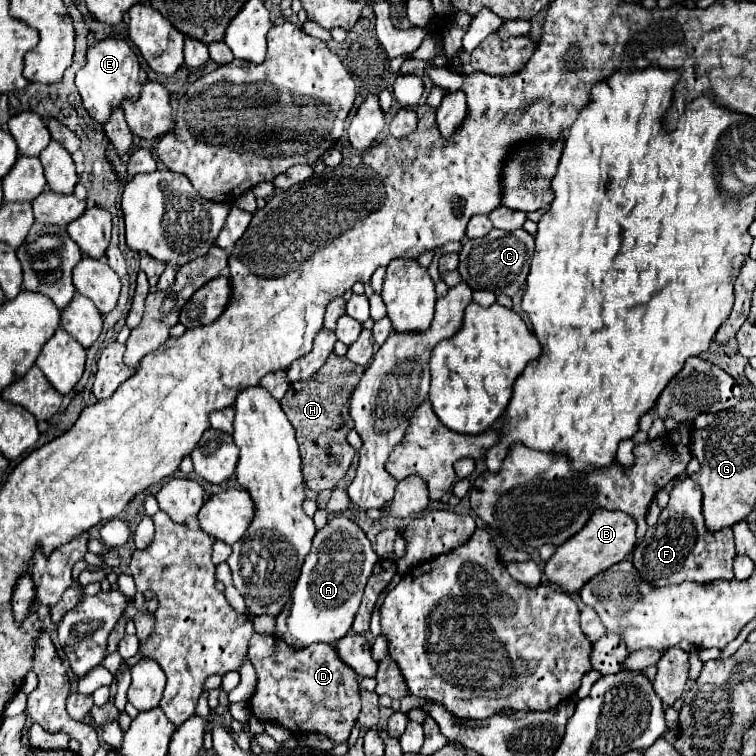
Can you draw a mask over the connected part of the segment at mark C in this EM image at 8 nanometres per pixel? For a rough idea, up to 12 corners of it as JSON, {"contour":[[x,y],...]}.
{"contour":[[492,229],[464,241],[458,271],[474,291],[512,297],[534,237]]}

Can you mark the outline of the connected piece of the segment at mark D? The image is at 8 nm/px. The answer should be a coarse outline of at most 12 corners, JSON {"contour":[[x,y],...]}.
{"contour":[[254,633],[256,719],[348,739],[356,671],[334,645]]}

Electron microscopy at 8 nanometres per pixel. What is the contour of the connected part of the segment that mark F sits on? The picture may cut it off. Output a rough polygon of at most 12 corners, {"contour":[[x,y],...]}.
{"contour":[[684,477],[634,549],[644,581],[732,579],[732,529],[704,527]]}

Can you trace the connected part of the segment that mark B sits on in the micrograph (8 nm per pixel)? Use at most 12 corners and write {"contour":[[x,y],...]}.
{"contour":[[598,509],[548,559],[546,577],[578,593],[620,563],[636,521]]}

